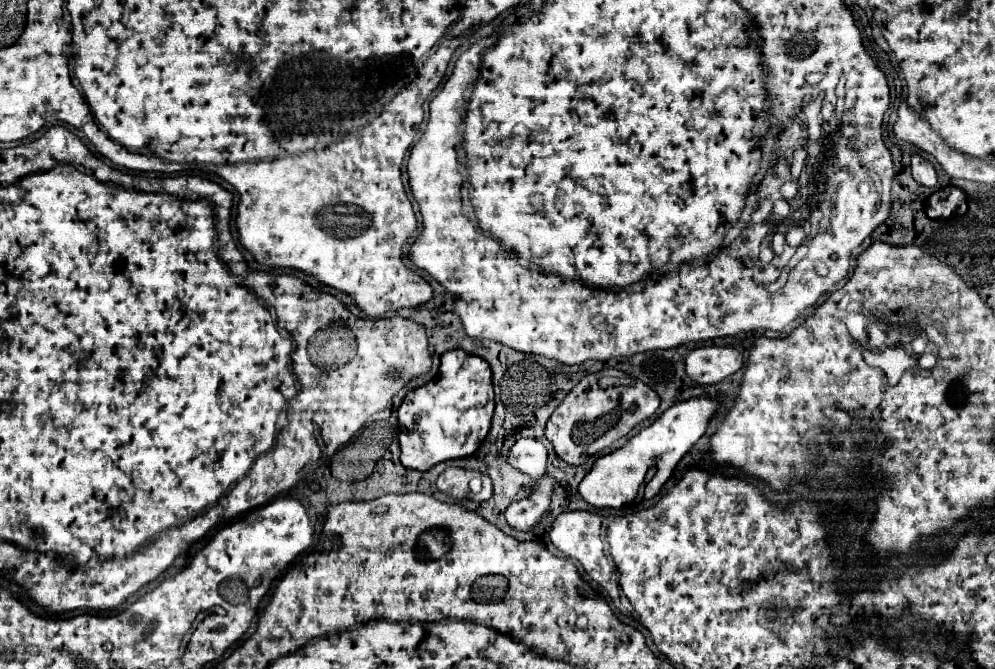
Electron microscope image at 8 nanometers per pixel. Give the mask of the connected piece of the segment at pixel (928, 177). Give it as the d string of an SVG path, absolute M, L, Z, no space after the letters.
M914 154L910 166L912 166L912 176L914 176L914 180L916 180L918 184L930 186L930 188L936 186L936 182L938 182L936 170L934 170L934 166L932 166L928 160L924 160L920 154Z

